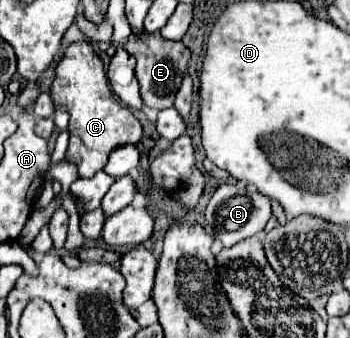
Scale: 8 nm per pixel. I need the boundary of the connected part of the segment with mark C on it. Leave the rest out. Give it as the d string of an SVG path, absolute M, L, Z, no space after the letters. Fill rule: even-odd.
M78 40L64 48L62 58L56 64L56 78L52 82L50 96L56 110L62 106L70 114L70 144L66 150L66 160L78 166L80 178L92 178L98 170L102 170L110 150L116 146L126 142L138 144L142 138L140 122L112 94L102 58L96 54L92 42L88 40Z

